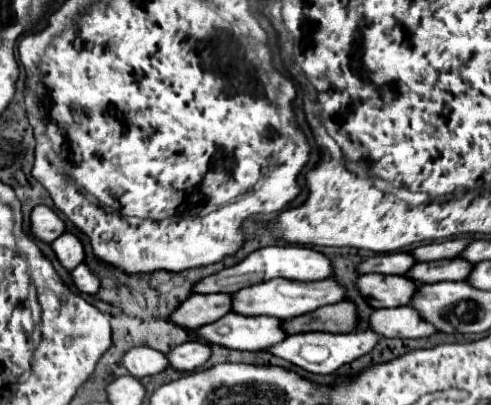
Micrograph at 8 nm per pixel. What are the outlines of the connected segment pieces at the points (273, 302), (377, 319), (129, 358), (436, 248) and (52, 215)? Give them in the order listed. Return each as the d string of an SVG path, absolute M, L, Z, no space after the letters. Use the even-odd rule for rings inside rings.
M327 277L321 281L263 281L261 285L251 285L233 295L233 311L241 315L271 315L279 319L299 317L305 313L311 313L313 309L319 309L323 305L339 303L345 297L347 289L335 279Z
M411 305L405 307L391 307L391 309L377 309L371 319L371 329L381 333L383 337L401 337L401 339L419 339L437 333L429 321L417 313Z
M133 347L131 351L125 353L123 365L133 377L149 377L155 373L161 373L167 367L167 357L165 353L149 347Z
M457 237L457 239L447 239L447 241L437 241L437 243L429 243L429 245L421 245L417 249L413 249L413 257L417 261L439 261L439 259L453 259L461 255L461 249L465 249L465 245L473 243L473 239L465 239L465 237Z
M37 205L31 213L31 231L35 237L51 243L65 233L65 223L51 207Z

